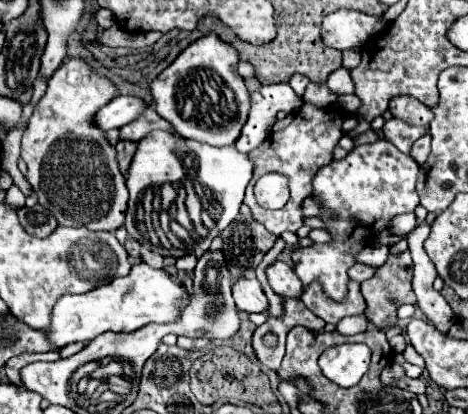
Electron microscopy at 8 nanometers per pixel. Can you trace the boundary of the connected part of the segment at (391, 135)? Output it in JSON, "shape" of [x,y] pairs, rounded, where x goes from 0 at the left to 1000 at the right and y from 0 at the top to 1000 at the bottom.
{"shape":[[[833,287],[821,297],[821,312],[816,312],[821,331],[842,345],[859,370],[872,370],[880,345],[889,336],[897,336],[902,326],[915,321],[915,307],[902,302],[902,307],[885,307],[885,302],[872,302],[863,292],[850,292],[850,287]]]}

